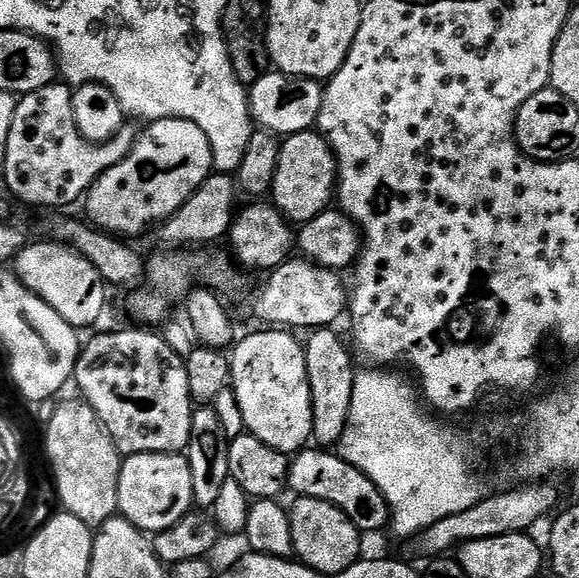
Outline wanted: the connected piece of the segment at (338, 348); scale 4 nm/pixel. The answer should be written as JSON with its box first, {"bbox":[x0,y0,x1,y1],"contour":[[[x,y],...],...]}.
{"bbox":[304,327,355,449],"contour":[[[319,327],[311,330],[307,334],[310,336],[304,339],[308,385],[312,393],[312,425],[314,426],[312,439],[322,449],[333,448],[342,440],[344,425],[348,423],[348,413],[352,409],[355,360],[352,358],[351,350],[349,353],[336,332],[337,330],[328,327]]]}

